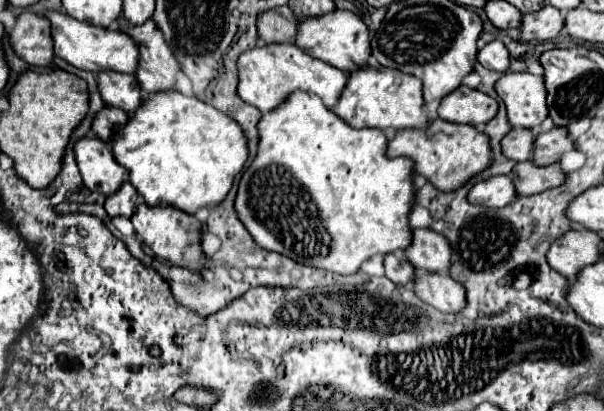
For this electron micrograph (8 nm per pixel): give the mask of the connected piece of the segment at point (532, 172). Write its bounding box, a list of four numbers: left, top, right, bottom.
[512,161,564,195]

